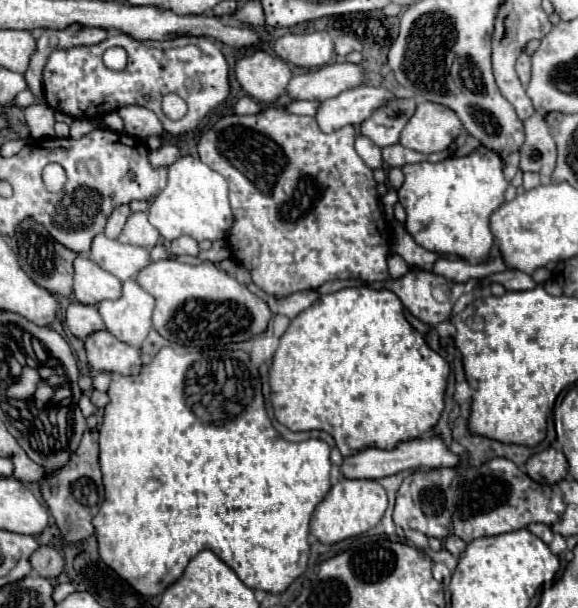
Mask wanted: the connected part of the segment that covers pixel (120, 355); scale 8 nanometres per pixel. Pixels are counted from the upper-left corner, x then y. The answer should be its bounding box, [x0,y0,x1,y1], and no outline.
[85,331,141,375]

